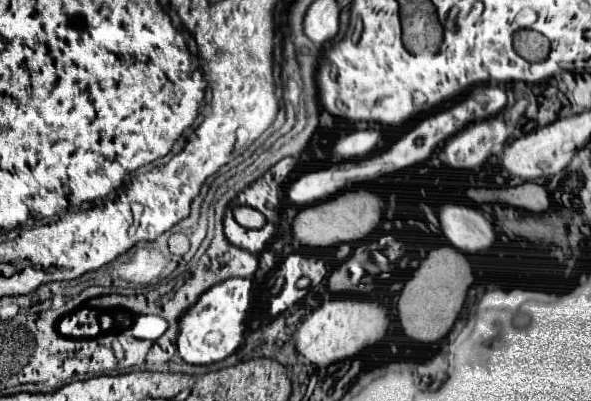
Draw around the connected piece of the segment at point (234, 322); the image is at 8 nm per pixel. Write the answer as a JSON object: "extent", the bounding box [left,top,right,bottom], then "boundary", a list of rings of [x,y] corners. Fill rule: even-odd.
{"extent":[176,277,252,365],"boundary":[[[230,277],[222,283],[212,285],[198,297],[194,305],[188,307],[188,311],[178,319],[178,337],[176,337],[178,353],[186,363],[192,365],[218,363],[238,349],[246,329],[244,319],[250,307],[250,291],[252,291],[250,279]]]}

